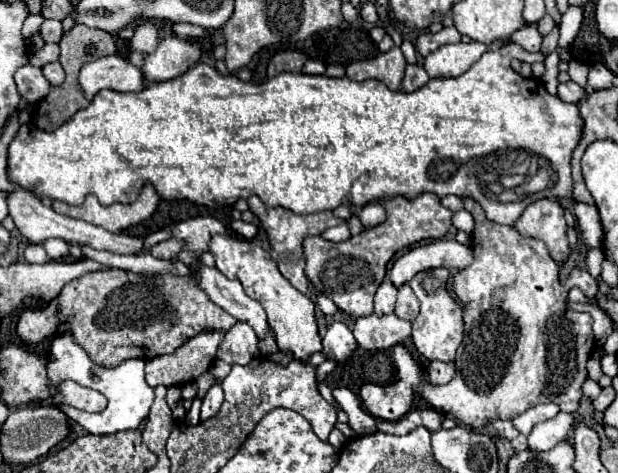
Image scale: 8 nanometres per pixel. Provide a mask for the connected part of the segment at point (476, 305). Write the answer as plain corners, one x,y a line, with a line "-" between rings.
464,198
464,208
474,216
476,228
472,232
474,262
452,278
452,292
464,304
462,314
466,336
466,346
460,346
456,352
456,378
444,386
432,386
422,366
402,344
398,344
392,354
398,380
392,386
364,384
360,398
366,410
382,420
398,420
410,410
414,396
420,394
432,406
444,408
472,428
484,426
484,420
512,420
524,410
542,402
556,402
562,412
576,412
582,398
582,382
588,376
586,360
596,346
592,334
592,316
588,312
576,312
566,306
568,290
560,284
560,266
550,258
544,242
536,238
524,238
512,226
488,222
482,206
472,198

